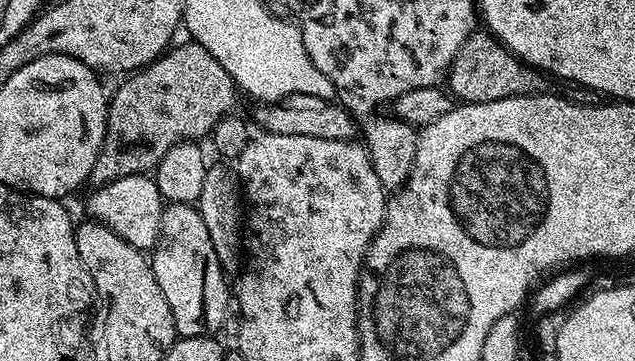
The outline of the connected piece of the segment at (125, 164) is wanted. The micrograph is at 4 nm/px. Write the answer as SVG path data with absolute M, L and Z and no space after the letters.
M187 42L181 47L173 46L153 63L129 74L125 78L128 80L116 92L111 92L106 133L90 176L93 188L118 181L122 177L155 172L164 154L174 144L200 141L203 135L204 138L211 136L220 119L233 110L238 88L230 73L226 73L226 69L222 69L222 65L218 65L218 61L214 61L214 57L210 57L210 53L206 53L200 43Z

